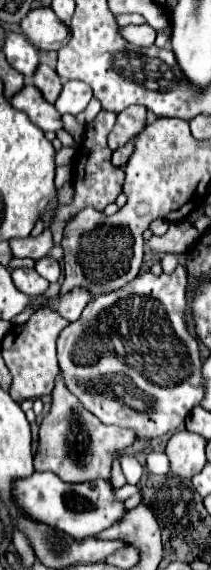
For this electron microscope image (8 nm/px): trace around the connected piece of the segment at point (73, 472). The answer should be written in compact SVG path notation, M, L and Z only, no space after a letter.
M58 375L54 383L54 391L52 391L52 407L50 407L50 413L40 423L38 437L40 437L38 451L34 455L36 469L48 469L66 483L86 483L86 481L96 481L96 479L110 481L110 449L124 449L128 443L134 443L136 433L132 429L124 429L118 425L100 423L98 417L94 417L90 411L84 411L78 397L68 391L68 387L64 385L64 379Z

